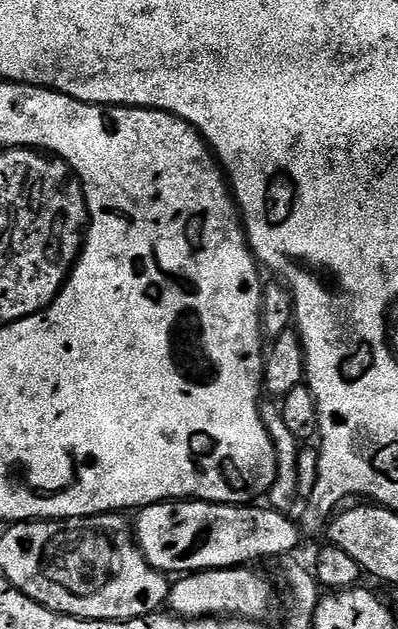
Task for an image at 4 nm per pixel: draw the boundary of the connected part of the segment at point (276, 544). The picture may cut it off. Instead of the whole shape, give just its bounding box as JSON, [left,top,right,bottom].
[135,500,303,574]

